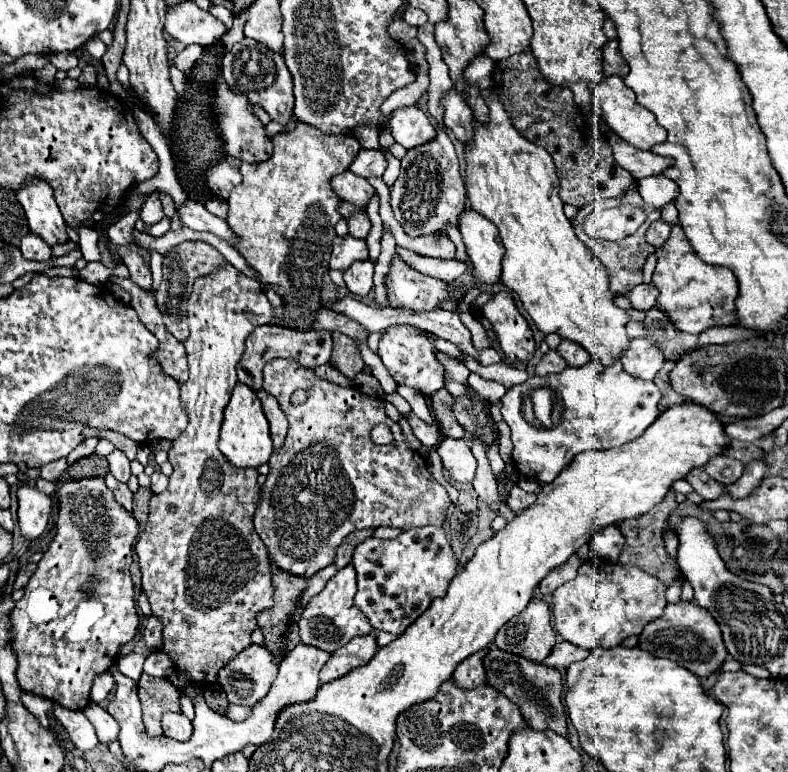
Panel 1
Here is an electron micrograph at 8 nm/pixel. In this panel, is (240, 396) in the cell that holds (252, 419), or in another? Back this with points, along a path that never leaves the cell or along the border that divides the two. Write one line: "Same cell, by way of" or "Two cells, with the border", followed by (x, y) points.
Same cell, by way of (238, 410)

